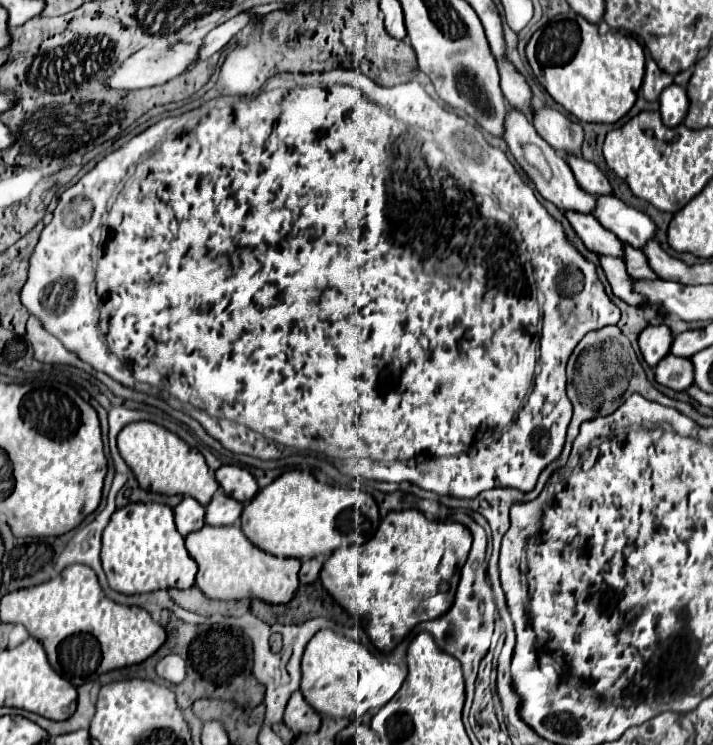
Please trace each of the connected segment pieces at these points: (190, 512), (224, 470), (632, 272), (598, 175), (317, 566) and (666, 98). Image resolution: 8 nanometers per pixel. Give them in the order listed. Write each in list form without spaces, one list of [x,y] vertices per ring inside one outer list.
[[[183,498],[175,506],[175,526],[181,536],[205,526],[205,508],[195,498]]]
[[[221,466],[215,472],[215,480],[219,482],[219,486],[223,488],[223,492],[229,498],[235,498],[241,504],[247,504],[255,494],[257,494],[257,482],[255,478],[249,474],[249,470],[241,468],[241,466]]]
[[[623,244],[623,262],[629,276],[637,278],[637,274],[643,274],[645,278],[655,278],[651,270],[647,270],[647,258],[643,258],[643,252],[631,244]]]
[[[567,154],[565,156],[577,184],[589,192],[589,194],[609,194],[611,192],[611,186],[609,186],[609,180],[603,176],[603,172],[589,160],[577,156],[577,154]]]
[[[307,560],[307,562],[303,562],[301,572],[299,572],[299,580],[303,584],[313,584],[319,578],[319,570],[321,570],[321,562],[319,560]]]
[[[677,84],[667,86],[659,96],[659,112],[661,112],[663,124],[669,128],[679,126],[687,114],[687,106],[689,106],[687,90]]]

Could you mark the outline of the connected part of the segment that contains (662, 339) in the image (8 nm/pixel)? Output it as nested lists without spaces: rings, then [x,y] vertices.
[[[665,324],[659,326],[647,326],[641,334],[639,334],[639,350],[645,358],[645,362],[655,368],[655,364],[659,362],[659,358],[663,358],[665,354],[669,354],[667,346],[671,346],[671,334],[669,328]]]

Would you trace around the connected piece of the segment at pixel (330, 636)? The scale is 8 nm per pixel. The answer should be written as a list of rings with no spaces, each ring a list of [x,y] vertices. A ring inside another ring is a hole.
[[[319,630],[305,648],[301,660],[301,694],[317,714],[331,718],[345,718],[357,712],[367,714],[385,706],[401,688],[407,676],[407,666],[391,664],[375,658],[363,644],[335,634],[333,630]]]

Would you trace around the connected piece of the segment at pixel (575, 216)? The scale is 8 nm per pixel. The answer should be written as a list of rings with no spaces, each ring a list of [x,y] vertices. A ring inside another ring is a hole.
[[[563,212],[563,214],[569,220],[575,234],[583,240],[583,244],[589,250],[597,254],[611,254],[615,258],[621,258],[623,242],[615,238],[615,234],[611,234],[609,230],[603,230],[603,226],[599,226],[599,222],[591,218],[591,214],[581,214],[581,212]]]

